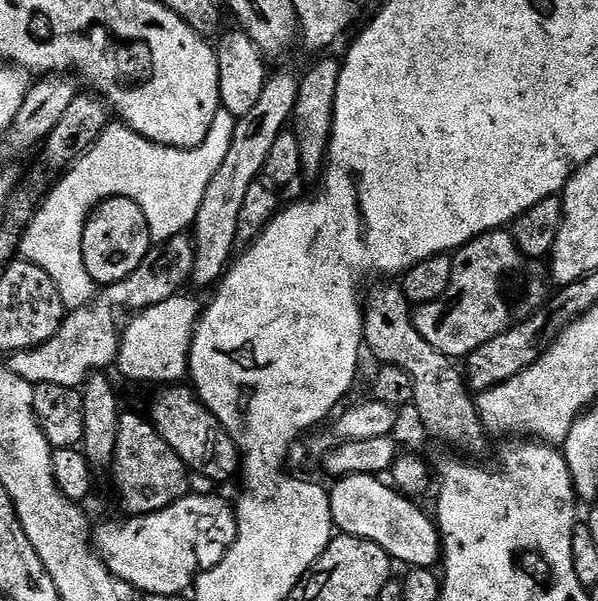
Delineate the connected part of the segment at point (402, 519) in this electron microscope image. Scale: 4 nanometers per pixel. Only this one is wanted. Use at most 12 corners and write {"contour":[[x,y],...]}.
{"contour":[[371,474],[329,491],[333,525],[397,563],[435,567],[439,527]]}

